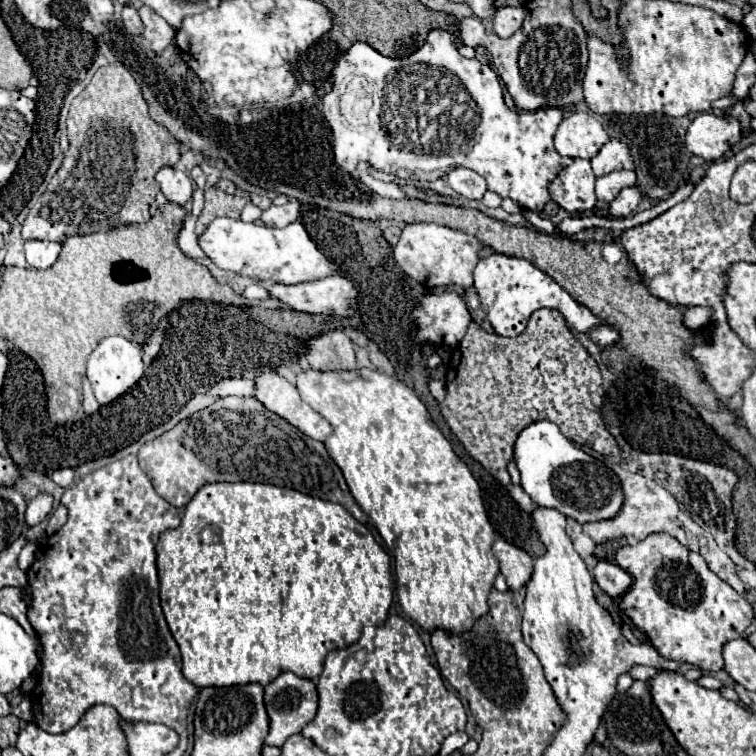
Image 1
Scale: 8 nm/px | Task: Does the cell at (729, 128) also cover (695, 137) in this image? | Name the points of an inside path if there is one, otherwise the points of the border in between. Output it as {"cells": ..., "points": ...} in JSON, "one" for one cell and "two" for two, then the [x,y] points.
{"cells":"one","points":[[712,134]]}

